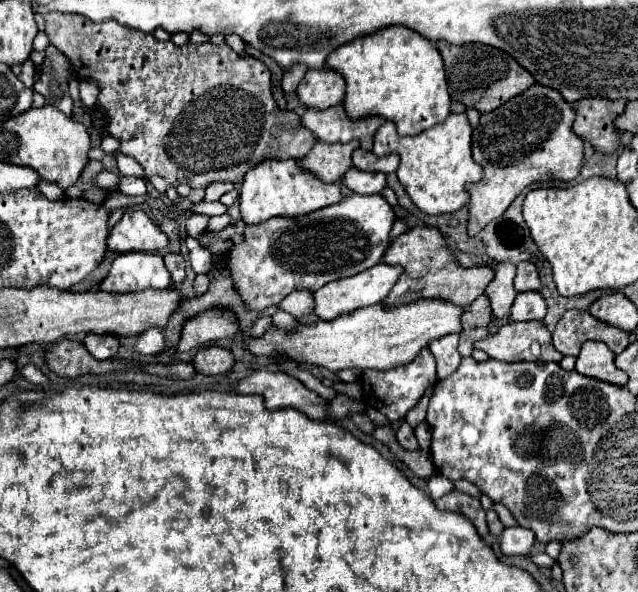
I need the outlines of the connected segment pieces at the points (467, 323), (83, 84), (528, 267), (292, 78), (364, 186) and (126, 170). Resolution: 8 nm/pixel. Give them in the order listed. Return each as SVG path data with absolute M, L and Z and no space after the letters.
M480 295L472 305L464 307L462 323L464 323L464 333L460 333L460 345L458 351L462 357L472 355L472 343L478 339L484 339L488 335L488 325L494 319L490 299L488 295Z
M92 79L80 81L80 97L82 97L82 103L84 103L86 107L96 105L96 99L98 99L98 85L96 85Z
M524 261L516 265L516 277L514 277L514 289L516 291L538 291L540 289L540 275L534 263Z
M294 63L290 69L286 69L284 77L282 77L282 89L284 89L284 93L294 93L296 87L298 87L298 83L306 75L306 71L308 71L308 67L302 65L302 63Z
M352 167L344 173L340 183L346 185L354 193L372 195L372 193L380 193L386 187L386 175L384 173L364 173Z
M115 152L114 156L118 161L118 169L120 169L120 175L134 175L134 177L140 177L144 179L146 173L144 169L140 167L140 163L136 163L132 157L122 157L122 153Z

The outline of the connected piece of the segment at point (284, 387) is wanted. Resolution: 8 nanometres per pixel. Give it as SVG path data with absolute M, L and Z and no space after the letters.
M254 371L252 375L240 379L236 385L234 385L234 391L236 393L244 393L244 395L262 395L264 397L264 405L270 409L270 411L276 411L276 409L286 409L286 407L292 407L292 409L298 409L302 411L304 415L308 415L310 419L326 419L326 401L316 395L314 391L306 389L298 379L294 379L292 375L286 375L286 373L280 373L280 371Z

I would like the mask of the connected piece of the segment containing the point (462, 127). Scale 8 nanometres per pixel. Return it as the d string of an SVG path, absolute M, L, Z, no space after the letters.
M450 113L446 121L414 137L400 137L396 133L396 125L386 121L374 137L374 153L380 157L396 153L400 157L396 177L406 189L412 203L422 213L444 215L444 213L454 213L462 205L466 205L470 195L464 189L464 185L476 183L482 177L482 169L472 159L470 139L472 139L472 127L464 113Z

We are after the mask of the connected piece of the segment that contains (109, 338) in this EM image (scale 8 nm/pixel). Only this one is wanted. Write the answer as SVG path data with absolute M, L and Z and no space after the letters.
M88 333L82 343L88 349L88 353L94 359L98 359L98 361L112 359L118 353L118 347L120 347L120 341L118 341L116 335L94 335L94 333Z

